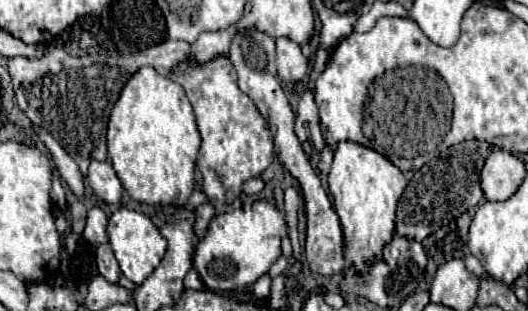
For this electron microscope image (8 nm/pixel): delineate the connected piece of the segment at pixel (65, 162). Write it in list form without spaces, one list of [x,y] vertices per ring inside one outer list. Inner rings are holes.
[[[37,128],[37,132],[39,132],[41,140],[45,142],[45,146],[47,146],[49,154],[51,154],[51,158],[53,158],[53,164],[55,164],[59,176],[67,182],[67,186],[73,190],[73,194],[81,198],[81,196],[85,194],[85,188],[83,188],[83,174],[79,172],[75,160],[69,158],[69,154],[59,146],[59,142],[57,142],[49,132],[45,132],[45,130],[41,130],[41,128]]]

